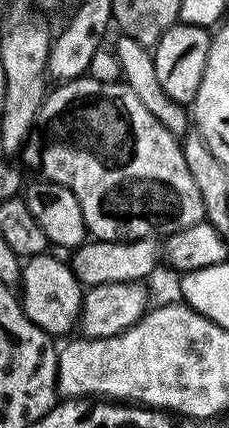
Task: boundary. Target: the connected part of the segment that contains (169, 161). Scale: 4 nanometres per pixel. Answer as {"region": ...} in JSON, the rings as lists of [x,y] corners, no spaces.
{"region":[[[87,76],[74,78],[70,82],[63,82],[55,88],[49,89],[44,95],[44,103],[40,105],[40,110],[36,114],[36,123],[28,132],[28,141],[22,147],[23,165],[29,166],[32,170],[40,170],[39,177],[46,182],[62,184],[78,196],[78,204],[82,208],[82,216],[86,220],[86,228],[93,239],[102,242],[133,242],[139,238],[155,239],[156,234],[167,236],[178,232],[182,228],[190,228],[190,224],[198,224],[205,221],[206,215],[202,196],[198,192],[198,184],[194,184],[194,176],[190,176],[190,168],[186,168],[186,160],[181,143],[177,135],[171,134],[158,122],[154,120],[154,115],[146,109],[146,104],[134,96],[134,92],[129,86],[124,85],[123,81],[119,82],[99,82]]]}

